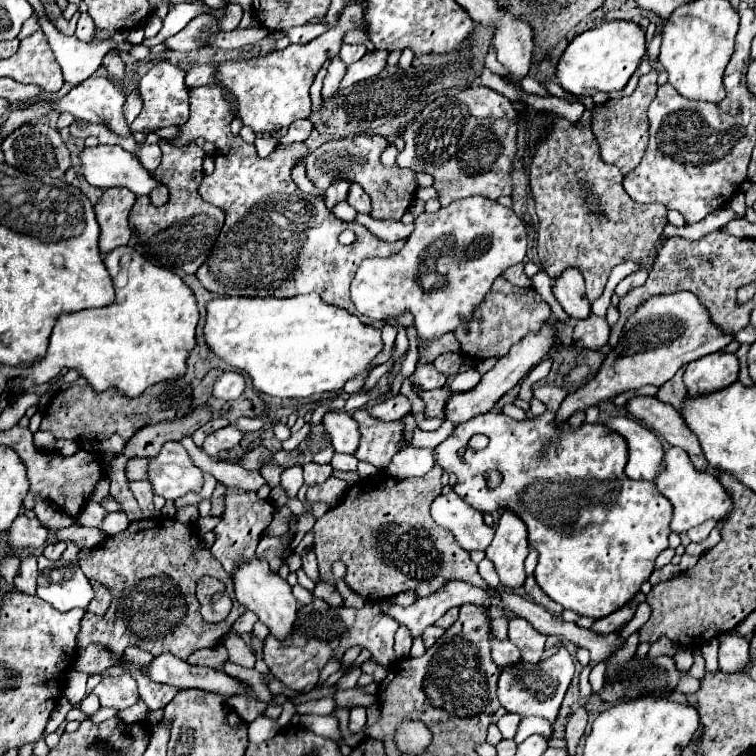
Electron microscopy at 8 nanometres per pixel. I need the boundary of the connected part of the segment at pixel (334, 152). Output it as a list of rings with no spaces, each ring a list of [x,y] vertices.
[[[356,135],[356,139],[338,139],[338,141],[328,141],[314,149],[312,153],[306,155],[306,173],[312,183],[318,183],[320,191],[326,191],[332,181],[336,179],[348,179],[352,183],[360,183],[362,189],[370,195],[372,199],[372,217],[374,219],[394,219],[400,221],[400,217],[406,213],[410,201],[414,199],[416,191],[416,181],[414,181],[414,171],[410,169],[400,169],[394,165],[392,169],[382,167],[380,155],[386,149],[388,139],[380,135]]]

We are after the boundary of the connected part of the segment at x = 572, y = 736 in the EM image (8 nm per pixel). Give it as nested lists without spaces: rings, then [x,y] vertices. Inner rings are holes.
[[[580,707],[576,713],[572,713],[572,719],[568,721],[566,725],[566,745],[568,745],[568,753],[574,755],[576,753],[576,745],[580,741],[580,737],[584,735],[584,729],[586,729],[586,721],[588,721],[588,715],[586,715],[586,709]]]

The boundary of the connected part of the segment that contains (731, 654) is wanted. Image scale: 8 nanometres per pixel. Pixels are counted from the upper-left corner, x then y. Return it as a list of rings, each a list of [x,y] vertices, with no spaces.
[[[720,635],[718,643],[720,643],[720,649],[718,649],[720,671],[736,673],[748,663],[748,659],[750,659],[750,655],[748,655],[748,641],[744,637]]]

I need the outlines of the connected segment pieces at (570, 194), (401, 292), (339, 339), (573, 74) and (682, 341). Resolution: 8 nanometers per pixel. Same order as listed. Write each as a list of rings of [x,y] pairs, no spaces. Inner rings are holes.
[[[588,109],[582,113],[578,123],[570,123],[560,115],[550,115],[550,125],[546,129],[546,135],[540,137],[534,145],[534,153],[530,161],[530,189],[536,203],[536,215],[540,219],[538,257],[542,261],[542,269],[550,275],[550,279],[558,279],[558,275],[566,267],[578,267],[578,271],[582,271],[586,281],[588,301],[592,303],[602,295],[612,267],[626,261],[634,261],[640,265],[640,269],[650,271],[652,263],[656,261],[660,245],[666,243],[666,239],[662,239],[662,231],[668,225],[666,219],[668,209],[660,203],[640,205],[634,203],[634,199],[630,199],[630,195],[622,187],[624,177],[620,169],[600,159],[598,143],[590,129],[590,123],[592,119]]]
[[[468,197],[440,207],[436,213],[422,213],[414,221],[414,231],[406,237],[404,247],[390,259],[366,259],[354,277],[352,301],[360,315],[373,320],[397,317],[401,312],[410,311],[416,319],[420,345],[438,339],[438,335],[452,333],[466,319],[472,319],[478,303],[490,291],[494,279],[504,269],[520,263],[526,257],[526,227],[516,213],[500,203],[492,203],[484,197]]]
[[[314,293],[290,299],[216,297],[208,303],[206,311],[208,317],[204,325],[204,337],[210,349],[238,371],[246,371],[252,377],[252,383],[258,391],[278,399],[308,397],[324,391],[340,391],[356,375],[368,373],[372,369],[372,361],[384,349],[380,329],[374,329],[372,325],[358,321],[356,315],[350,315],[346,309],[322,301]]]
[[[606,21],[594,29],[580,33],[570,41],[570,45],[566,47],[558,61],[556,79],[562,85],[562,89],[568,91],[570,95],[620,91],[636,71],[644,53],[646,53],[644,33],[634,21]]]
[[[678,291],[672,295],[650,297],[638,311],[628,319],[624,331],[620,335],[620,343],[614,351],[608,353],[600,371],[582,385],[574,395],[568,395],[558,409],[558,423],[566,421],[574,411],[586,411],[598,401],[606,401],[618,393],[640,389],[644,385],[664,385],[674,373],[704,355],[720,351],[724,345],[732,341],[732,335],[722,335],[718,327],[714,327],[704,309],[700,309],[696,295],[690,291]],[[642,317],[650,317],[650,321],[642,321]]]

